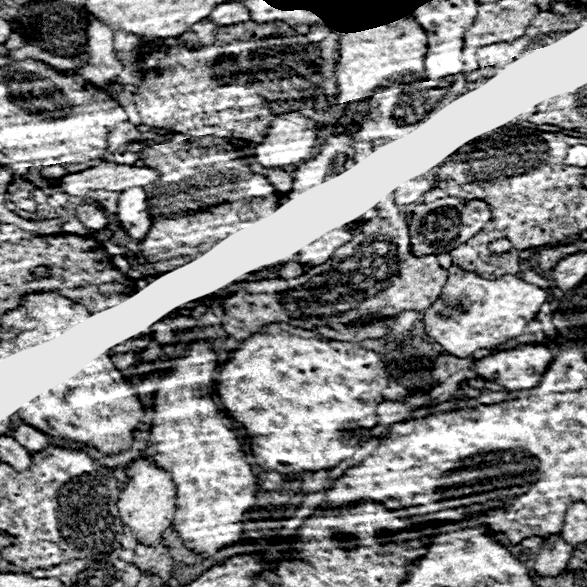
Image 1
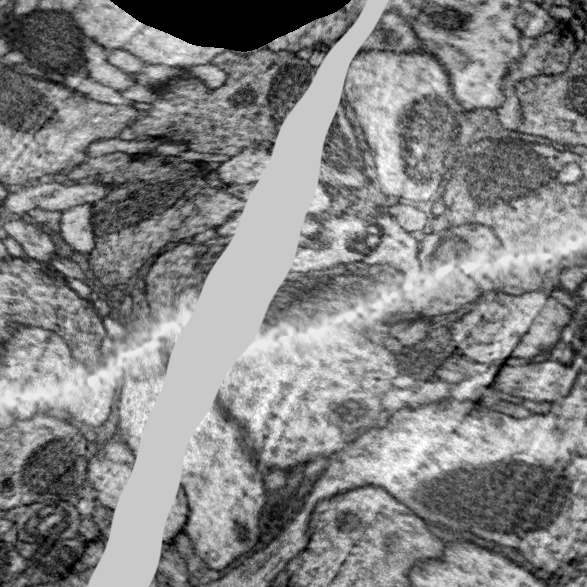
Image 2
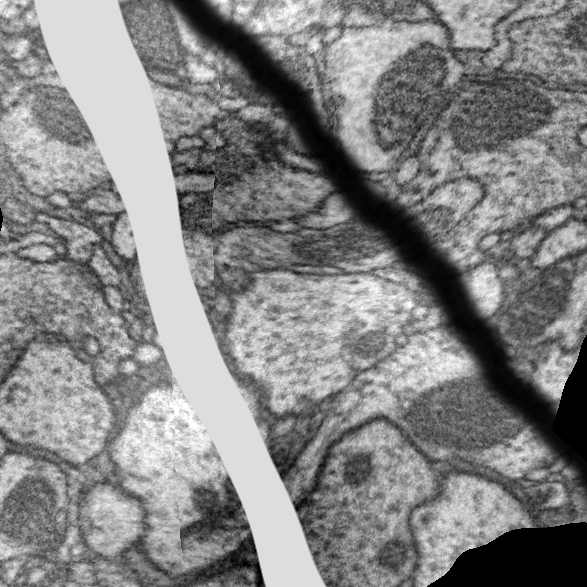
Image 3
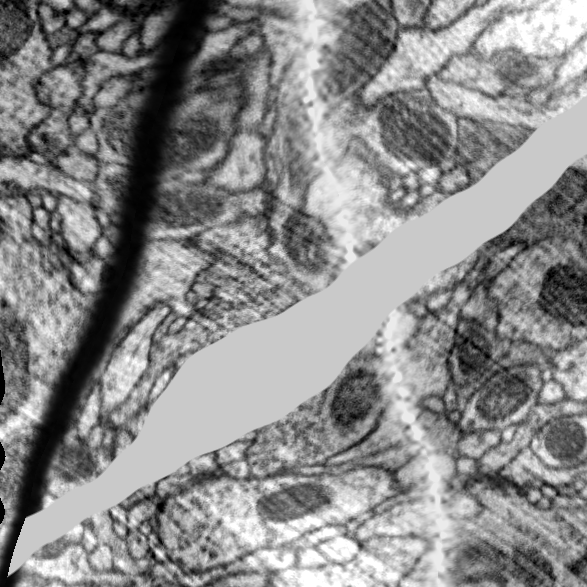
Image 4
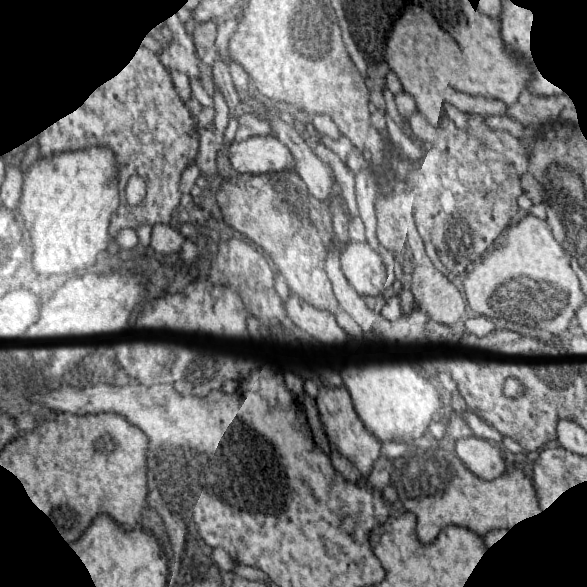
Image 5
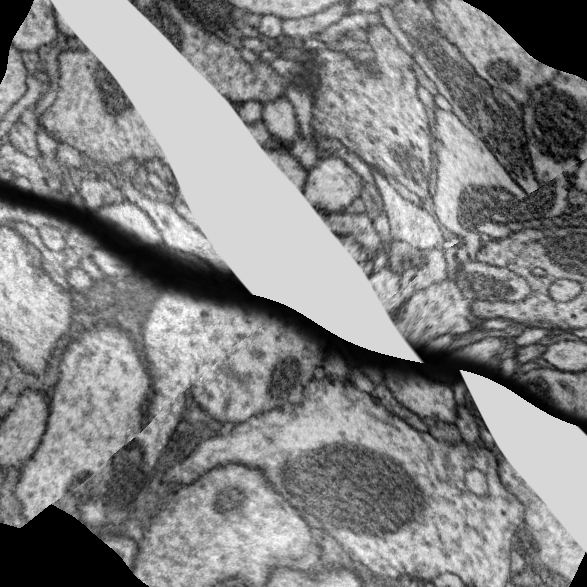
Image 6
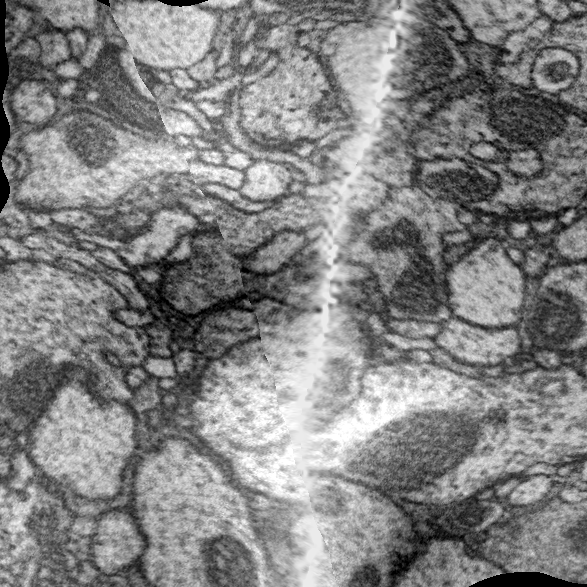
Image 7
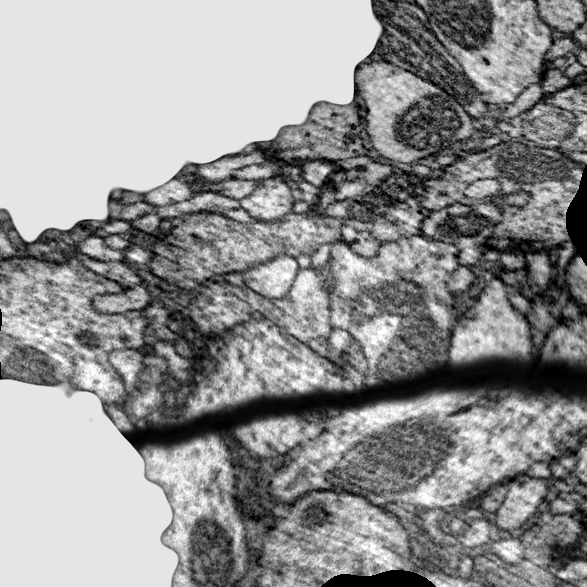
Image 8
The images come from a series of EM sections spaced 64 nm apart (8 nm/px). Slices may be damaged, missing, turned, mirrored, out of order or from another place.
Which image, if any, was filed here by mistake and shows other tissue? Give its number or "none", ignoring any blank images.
4

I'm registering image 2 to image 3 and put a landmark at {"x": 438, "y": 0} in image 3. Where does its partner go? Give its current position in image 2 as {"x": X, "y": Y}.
{"x": 432, "y": 43}

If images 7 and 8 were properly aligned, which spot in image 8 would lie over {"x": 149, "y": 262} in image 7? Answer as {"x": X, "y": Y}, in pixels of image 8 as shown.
{"x": 136, "y": 242}

